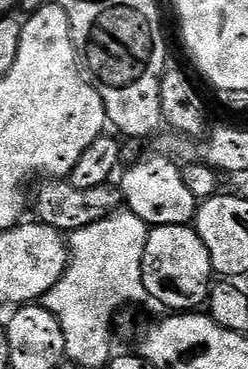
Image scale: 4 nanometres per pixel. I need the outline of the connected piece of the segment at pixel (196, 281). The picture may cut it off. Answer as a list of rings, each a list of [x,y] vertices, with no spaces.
[[[161,225],[148,230],[145,241],[145,257],[141,261],[141,277],[145,281],[148,296],[156,299],[171,313],[191,313],[208,302],[213,286],[213,272],[209,261],[209,249],[195,231],[194,226]]]

